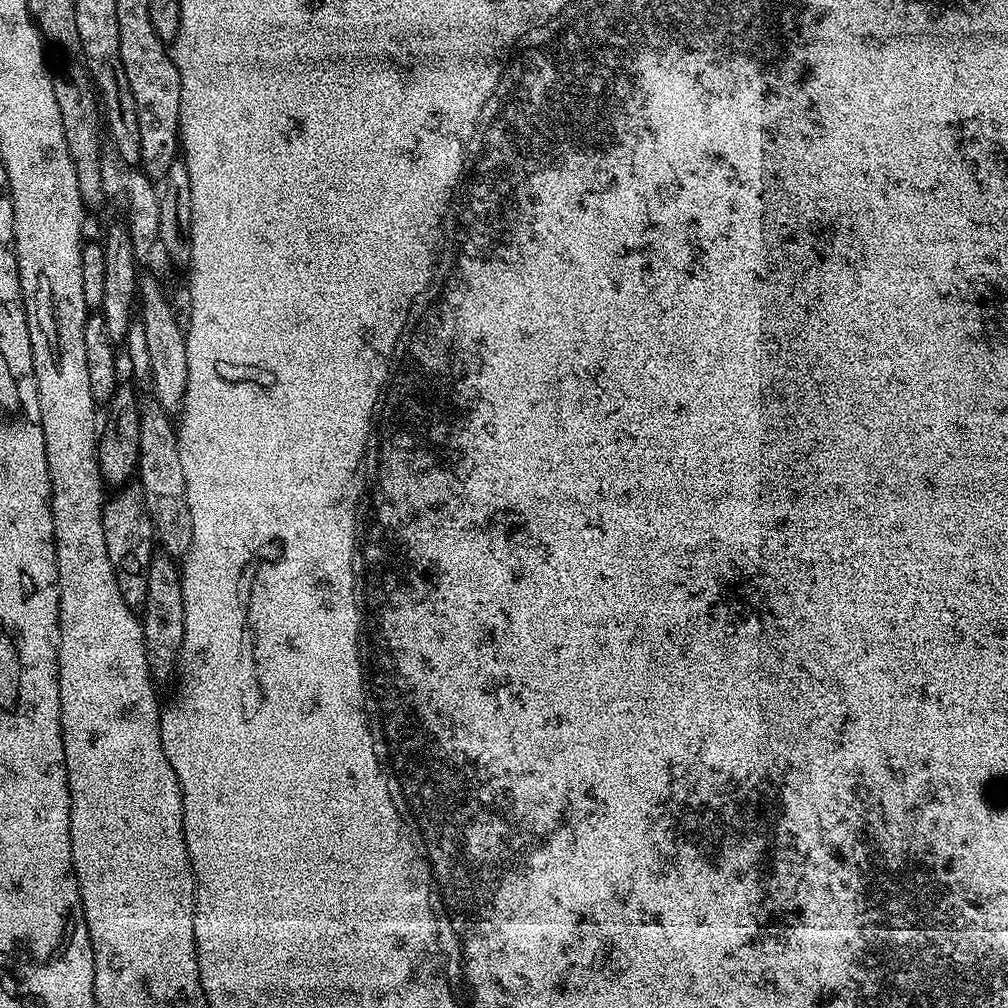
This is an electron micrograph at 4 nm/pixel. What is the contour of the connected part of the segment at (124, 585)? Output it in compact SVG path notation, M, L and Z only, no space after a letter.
M129 482L113 492L116 493L113 496L111 493L105 499L102 514L106 554L110 558L110 566L114 570L118 590L122 590L122 598L133 610L140 610L143 609L146 598L146 570L150 570L150 562L154 555L152 519L146 510L146 502L139 483Z

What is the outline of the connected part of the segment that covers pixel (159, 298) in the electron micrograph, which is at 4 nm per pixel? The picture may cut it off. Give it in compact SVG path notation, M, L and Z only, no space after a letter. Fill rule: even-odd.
M141 275L138 280L138 322L146 330L146 347L150 353L150 370L152 371L151 391L156 392L155 403L164 407L164 411L169 414L179 413L186 394L186 342L184 341L185 325L176 321L176 312L172 309L172 304L168 301L168 296L164 293L164 288L152 276Z

